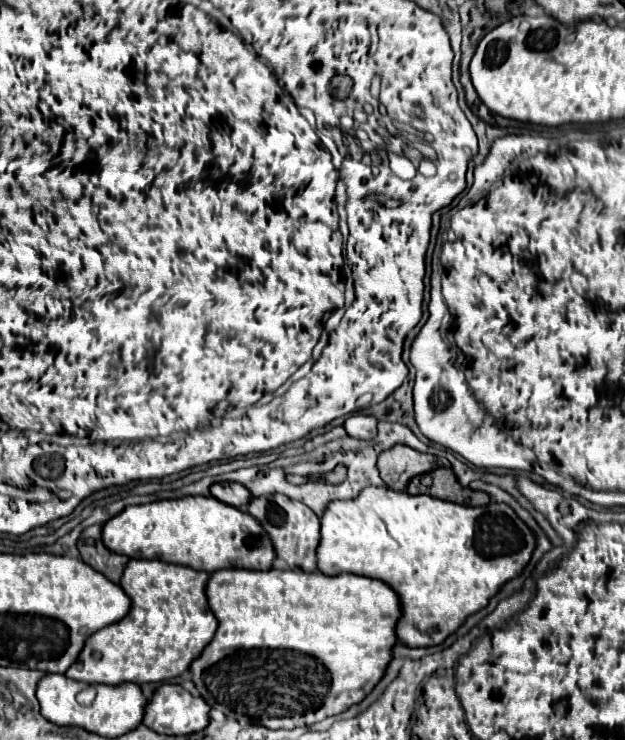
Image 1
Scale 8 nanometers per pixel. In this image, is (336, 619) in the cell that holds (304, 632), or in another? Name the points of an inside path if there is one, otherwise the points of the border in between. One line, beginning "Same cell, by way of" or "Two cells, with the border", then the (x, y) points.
Same cell, by way of (323, 633)

